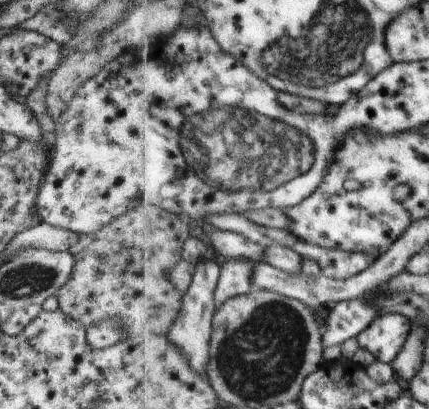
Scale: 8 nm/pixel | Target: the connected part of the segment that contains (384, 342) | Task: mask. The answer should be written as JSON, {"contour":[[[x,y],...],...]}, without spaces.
{"contour":[[[383,314],[358,336],[360,346],[376,354],[379,361],[393,365],[408,344],[413,326],[405,314]]]}

